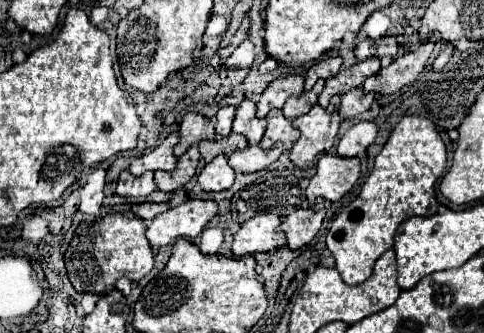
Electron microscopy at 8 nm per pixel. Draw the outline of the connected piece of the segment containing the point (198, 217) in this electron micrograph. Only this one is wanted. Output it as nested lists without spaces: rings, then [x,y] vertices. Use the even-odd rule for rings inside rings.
[[[190,199],[154,217],[148,225],[146,237],[152,247],[166,247],[180,237],[194,239],[204,231],[204,227],[216,215],[216,211],[218,205],[214,201]]]

